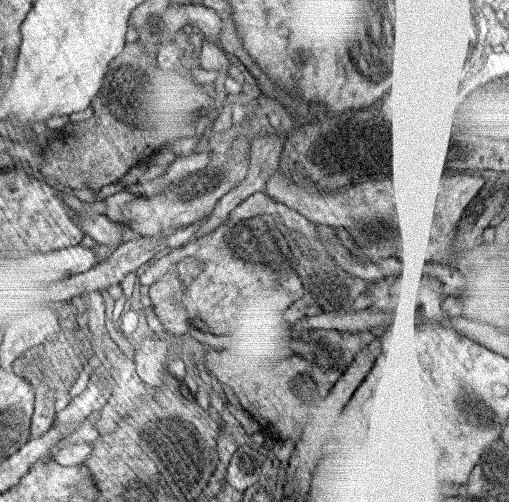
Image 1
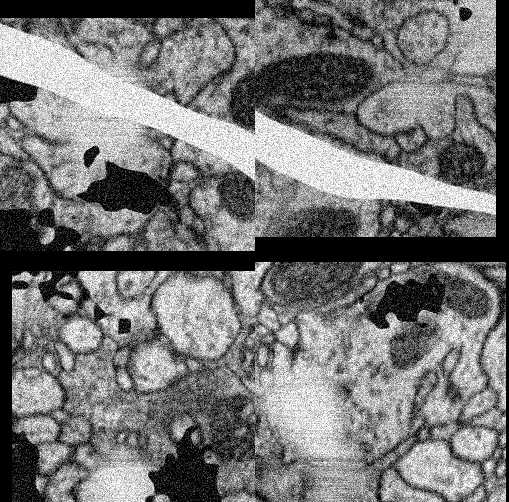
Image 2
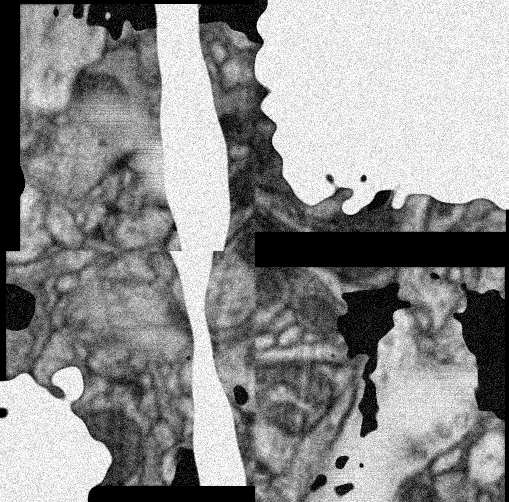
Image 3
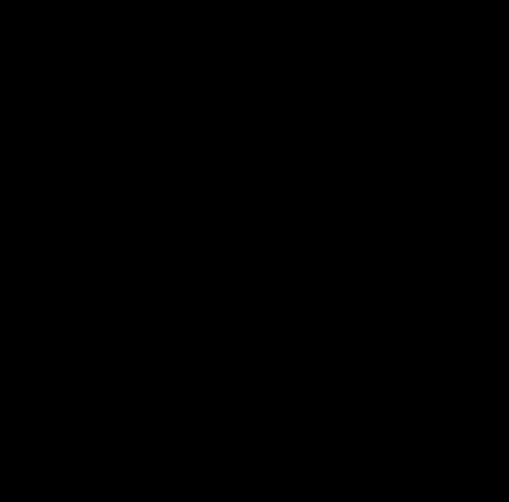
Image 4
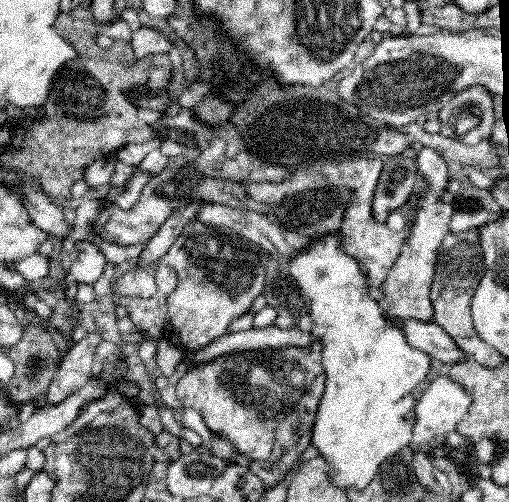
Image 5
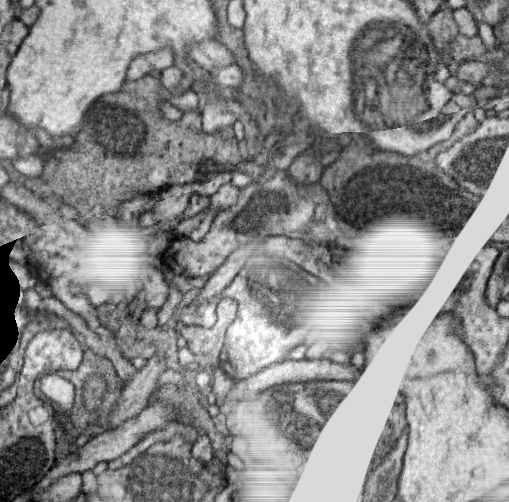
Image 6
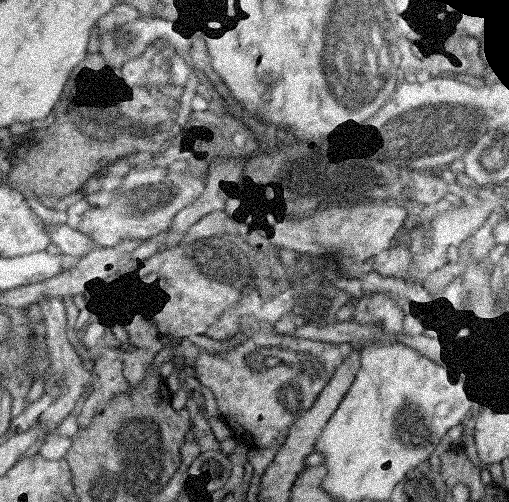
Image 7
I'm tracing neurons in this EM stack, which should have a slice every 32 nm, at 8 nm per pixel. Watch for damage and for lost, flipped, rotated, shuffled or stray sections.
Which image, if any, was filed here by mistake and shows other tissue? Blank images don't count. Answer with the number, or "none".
2

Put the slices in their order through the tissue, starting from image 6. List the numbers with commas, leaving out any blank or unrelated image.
6, 5, 3, 1, 7

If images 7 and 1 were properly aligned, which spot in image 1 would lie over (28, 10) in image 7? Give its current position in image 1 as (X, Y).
(67, 4)

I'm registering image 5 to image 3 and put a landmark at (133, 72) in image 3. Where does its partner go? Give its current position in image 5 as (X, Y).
(89, 35)

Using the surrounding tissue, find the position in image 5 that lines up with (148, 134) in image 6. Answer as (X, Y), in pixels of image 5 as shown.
(106, 95)

